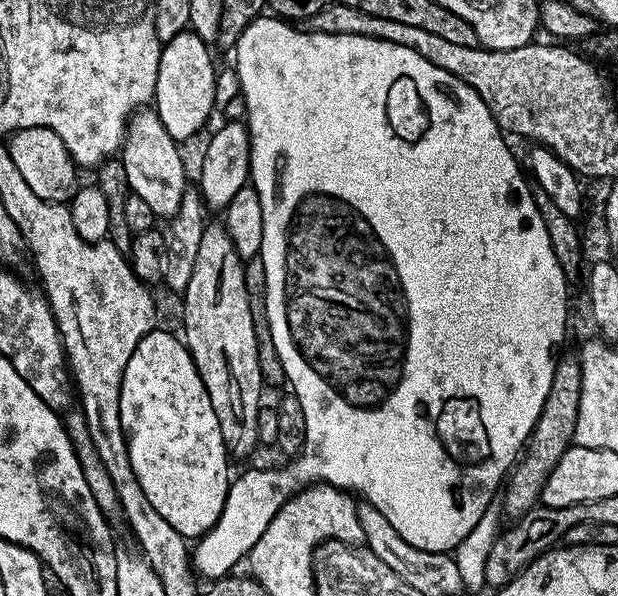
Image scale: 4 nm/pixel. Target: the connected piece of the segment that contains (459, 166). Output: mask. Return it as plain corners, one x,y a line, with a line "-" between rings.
260,16
260,17
258,17
258,18
254,18
254,20
252,20
252,21
251,21
251,23
249,23
249,24
248,24
248,25
247,25
247,27
246,27
246,28
245,28
245,32
241,32
241,36
240,36
240,37
239,37
239,42
238,42
238,43
237,43
237,44
236,44
236,45
235,45
235,49
234,49
234,51
233,51
233,57
235,57
235,70
236,70
236,72
237,72
237,73
239,73
239,86
240,86
240,88
241,88
241,89
243,89
243,106
244,106
244,108
245,108
245,109
247,109
247,115
245,115
245,121
246,121
246,124
247,124
247,131
248,131
248,132
249,132
249,140
250,140
250,141
251,141
251,155
250,155
250,156
249,156
249,164
250,164
250,165
251,165
251,177
250,177
250,179
249,179
249,182
250,182
250,185
252,185
252,186
254,186
254,187
255,187
255,191
256,191
256,192
257,192
257,196
258,196
258,197
259,197
259,199
260,199
260,200
261,200
261,220
262,220
262,221
263,221
263,235
262,235
262,236
261,236
261,248
260,248
260,249
259,249
259,252
258,252
258,255
257,255
257,256
258,256
258,257
259,257
259,259
261,259
261,261
262,261
262,262
263,262
263,263
264,263
264,264
265,264
265,284
266,284
266,285
267,285
267,319
268,319
268,320
269,320
269,332
270,332
270,333
271,333
271,334
273,334
273,348
277,348
277,352
278,352
278,353
279,353
279,355
280,355
280,356
281,356
281,364
282,364
282,365
283,365
283,367
284,367
284,368
285,368
285,382
286,382
286,385
287,385
287,386
288,386
288,387
289,387
289,390
290,390
290,393
292,393
292,394
296,394
296,395
297,395
297,397
298,397
298,398
299,398
299,399
300,399
300,400
301,400
301,412
305,412
305,444
304,444
304,445
303,445
303,448
302,448
302,450
300,450
300,451
299,451
299,453
298,453
298,454
296,454
296,455
294,455
294,457
292,457
292,458
291,458
291,459
290,459
290,461
288,461
288,462
291,462
291,463
289,463
289,464
288,464
288,466
283,466
283,467
281,467
281,468
280,468
280,470
247,470
247,471
245,471
245,472
244,472
244,474
243,474
243,475
241,475
241,476
240,476
240,478
239,478
239,479
237,479
237,480
236,480
236,482
235,482
235,479
234,479
234,481
232,481
232,482
231,482
231,483
230,483
230,485
228,485
228,488
227,488
227,499
226,499
226,500
225,500
225,508
224,508
224,509
223,509
223,511
222,511
222,512
221,512
221,516
220,516
220,517
219,517
219,519
218,519
218,520
217,520
217,524
216,524
216,525
215,525
215,526
214,526
214,527
213,527
213,529
212,529
212,530
211,530
211,531
210,531
210,532
208,532
208,534
204,534
204,535
203,535
203,537
202,537
202,538
200,538
200,539
198,539
198,541
196,541
196,542
195,542
195,543
194,543
194,546
193,546
193,566
194,566
194,569
195,569
195,570
196,570
196,571
198,571
198,573
199,573
199,574
200,574
200,575
202,575
202,574
201,574
201,573
203,573
203,574
204,574
204,576
205,576
205,577
207,577
207,580
218,580
218,579
220,579
220,578
225,578
225,577
228,577
228,575
230,575
230,574
231,574
231,573
232,573
232,571
234,571
234,570
231,570
231,569
233,569
233,568
234,568
234,566
235,566
235,565
237,565
237,564
238,564
238,562
239,562
239,561
241,561
241,563
242,563
242,562
243,562
243,561
244,561
244,559
246,559
246,558
247,558
247,557
248,557
248,554
249,554
249,553
250,553
250,551
251,551
251,550
252,550
252,549
253,549
253,548
254,548
254,545
255,545
255,544
257,544
257,540
260,540
260,539
261,539
261,534
262,534
262,533
263,533
263,532
265,532
265,528
266,528
266,526
267,526
267,525
269,525
269,524
270,524
270,522
271,522
271,521
272,521
272,520
273,520
273,518
274,518
274,517
275,517
275,516
277,516
277,514
278,514
278,510
279,510
279,509
281,509
281,507
282,507
282,506
283,506
283,505
284,505
284,504
285,504
285,503
286,503
286,502
287,502
287,501
288,501
288,500
289,500
289,499
290,499
290,498
292,498
292,497
294,497
294,495
295,495
295,494
297,494
297,493
299,493
299,491
301,491
301,490
304,490
304,489
306,489
306,488
307,488
307,487
308,487
308,486
310,486
310,485
312,485
312,484
314,484
314,483
327,483
327,484
329,484
329,485
331,485
331,486
335,486
335,487
336,487
336,488
337,488
337,489
339,489
339,490
341,490
341,491
348,491
348,492
354,492
354,493
355,493
355,494
356,494
356,495
359,495
359,494
363,494
363,499
362,499
362,501
363,501
363,502
364,502
364,503
366,503
366,505
369,505
369,506
372,506
372,507
373,507
373,508
377,508
377,512
381,512
381,516
385,516
385,520
389,520
389,524
393,524
393,528
397,528
397,536
401,536
401,540
405,540
405,544
413,544
413,548
417,548
417,549
418,549
418,550
424,550
424,551
425,551
425,552
429,552
429,553
430,553
430,554
446,554
446,553
448,553
448,552
451,552
451,551
454,551
454,549
455,549
455,547
456,547
456,546
459,546
459,545
460,545
460,544
461,544
461,540
465,540
465,536
469,536
469,532
473,532
473,528
474,528
474,527
475,527
475,525
476,525
476,524
477,524
477,520
481,520
481,516
482,516
482,515
483,515
483,513
484,513
484,512
485,512
485,508
489,508
489,507
490,507
490,506
492,506
492,504
493,504
493,503
494,503
494,502
495,502
495,501
496,501
496,498
497,498
497,495
498,495
498,494
499,494
499,493
500,493
500,490
501,490
501,487
502,487
502,486
503,486
503,485
504,485
504,482
505,482
505,479
506,479
506,478
507,478
507,477
508,477
508,474
509,474
509,471
510,471
510,470
511,470
511,469
512,469
512,467
514,467
514,466
515,466
515,465
516,465
516,462
517,462
517,459
518,459
518,458
519,458
519,457
520,457
520,455
522,455
522,453
523,453
523,451
524,451
524,449
525,449
525,447
526,447
526,444
527,444
527,440
528,440
528,438
530,438
530,436
531,436
531,430
532,430
532,428
533,428
533,427
534,427
534,426
535,426
535,425
536,425
536,424
537,424
537,420
538,420
538,419
539,419
539,417
540,417
540,416
541,416
541,408
542,408
542,407
543,407
543,405
544,405
544,404
545,404
545,396
549,396
549,388
550,388
550,387
551,387
551,385
552,385
552,384
553,384
553,372
554,372
554,371
555,371
555,363
556,363
556,361
557,361
557,353
556,353
556,354
555,354
555,349
557,349
557,348
558,348
558,346
559,346
559,341
561,341
561,340
562,340
562,338
563,338
563,333
565,333
565,332
566,332
566,330
567,330
567,282
569,282
569,278
568,278
568,275
566,275
566,274
564,274
564,272
563,272
563,269
562,269
562,268
561,268
561,264
557,264
557,256
553,256
553,244
549,244
549,232
545,232
545,220
541,220
541,212
537,212
537,204
533,204
533,196
532,196
532,195
531,195
531,192
532,192
532,187
531,187
531,186
530,186
530,185
528,185
528,186
527,186
527,182
526,182
526,180
525,180
525,179
523,179
523,174
522,174
522,172
521,172
521,171
519,171
519,162
518,162
518,160
517,160
517,159
515,159
515,154
514,154
514,152
513,152
513,151
511,151
511,150
510,150
510,148
509,148
509,147
507,147
507,142
506,142
506,140
507,140
507,141
508,141
508,139
507,139
507,138
506,138
506,137
504,137
504,135
503,135
503,134
502,134
502,133
501,133
501,131
500,131
500,128
499,128
499,123
498,123
498,122
496,122
496,121
495,121
495,117
493,117
493,116
492,116
492,115
491,115
491,113
490,113
490,112
489,112
489,108
488,108
488,107
487,107
487,105
486,105
486,104
485,104
485,100
481,100
481,96
477,96
477,92
473,92
473,88
469,88
469,84
465,84
465,83
464,83
464,82
462,82
462,81
461,81
461,80
457,80
457,76
453,76
453,75
452,75
452,74
450,74
450,73
449,73
449,72
445,72
445,68
437,68
437,64
429,64
429,60
425,60
425,56
421,56
421,52
413,52
413,48
405,48
405,44
393,44
393,43
392,43
392,42
390,42
390,41
389,41
389,40
377,40
377,39
376,39
376,38
374,38
374,37
373,37
373,36
345,36
345,35
344,35
344,34
322,34
322,33
321,33
321,32
313,32
313,33
312,33
312,34
310,34
310,33
309,33
309,32
305,32
305,31
304,31
304,30
303,30
303,29
301,29
301,28
296,28
296,27
295,27
295,26
294,26
294,25
292,25
292,23
291,23
291,22
290,22
290,21
287,21
287,20
284,20
284,19
282,19
282,18
277,18
277,17
274,17
274,16

